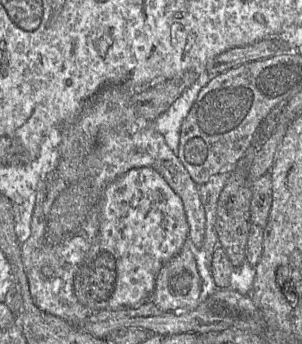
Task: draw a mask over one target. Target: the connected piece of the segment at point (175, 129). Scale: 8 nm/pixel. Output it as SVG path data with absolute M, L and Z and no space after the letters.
M205 71L191 86L183 91L166 111L147 125L153 127L164 137L166 144L176 155L182 122L193 106L201 88L213 77L215 76L209 76Z

